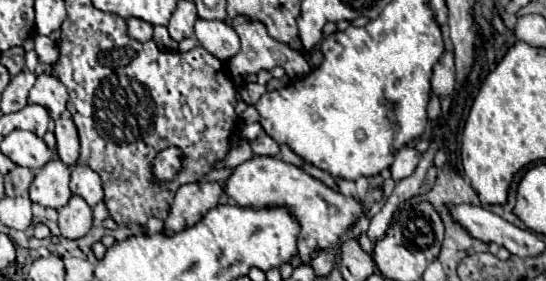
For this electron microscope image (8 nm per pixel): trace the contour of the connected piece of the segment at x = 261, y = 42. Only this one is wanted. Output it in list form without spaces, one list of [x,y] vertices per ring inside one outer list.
[[[238,16],[238,18],[234,18],[234,30],[236,30],[236,34],[240,36],[240,42],[242,42],[242,48],[236,54],[236,76],[250,76],[250,74],[260,72],[262,68],[272,70],[274,66],[282,66],[290,80],[304,78],[310,72],[310,66],[308,66],[304,54],[288,48],[286,44],[280,44],[278,40],[272,40],[268,36],[266,28],[260,22],[248,22],[246,18]]]

